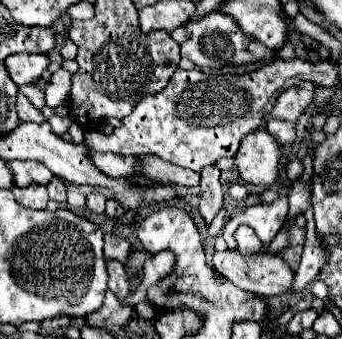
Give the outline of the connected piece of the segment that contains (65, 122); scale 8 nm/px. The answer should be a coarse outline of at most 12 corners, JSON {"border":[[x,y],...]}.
{"border":[[50,116],[54,134],[62,136],[72,122],[64,116]]}

